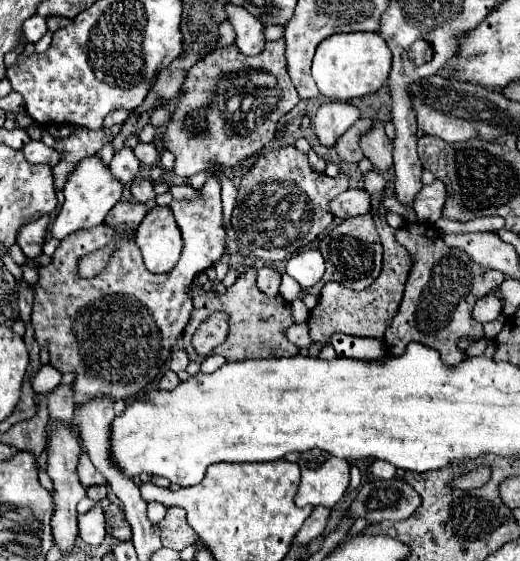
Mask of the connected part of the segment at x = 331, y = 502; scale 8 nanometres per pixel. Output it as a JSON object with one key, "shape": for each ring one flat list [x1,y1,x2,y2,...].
{"shape":[[310,449,308,453,302,453,302,457,298,459,298,467,302,473,298,493,294,497,294,503,298,507,334,507,342,499,350,483,348,461,332,457,322,449]]}

